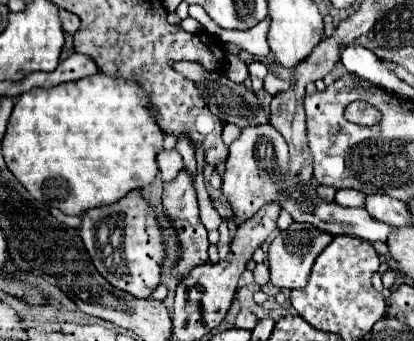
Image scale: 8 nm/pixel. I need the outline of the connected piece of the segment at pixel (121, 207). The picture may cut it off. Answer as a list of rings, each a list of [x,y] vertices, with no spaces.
[[[131,190],[127,196],[105,208],[87,210],[83,214],[79,234],[91,262],[115,288],[127,290],[137,298],[147,298],[159,286],[165,258],[163,230],[159,226],[155,208],[149,200],[145,200],[141,190]]]

